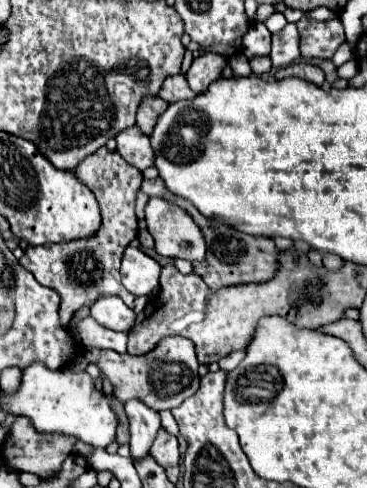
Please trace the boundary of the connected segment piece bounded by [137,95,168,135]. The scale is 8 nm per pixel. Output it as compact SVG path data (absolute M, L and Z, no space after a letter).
M145 95L139 105L139 111L137 111L137 127L147 135L153 129L157 115L161 115L161 111L165 111L167 107L168 103L163 99L153 97L153 95Z

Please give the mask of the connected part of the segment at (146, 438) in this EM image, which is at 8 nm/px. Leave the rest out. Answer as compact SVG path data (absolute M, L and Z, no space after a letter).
M131 399L125 403L125 413L131 423L131 457L143 457L149 453L149 447L161 427L159 413L145 405L141 399Z

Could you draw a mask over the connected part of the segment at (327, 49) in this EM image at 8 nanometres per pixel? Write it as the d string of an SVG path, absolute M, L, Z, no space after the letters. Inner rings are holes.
M301 19L297 23L299 29L299 49L301 49L301 57L305 59L331 59L337 51L337 47L345 41L345 33L343 33L343 25L339 19L331 19L331 21L309 21L309 19Z

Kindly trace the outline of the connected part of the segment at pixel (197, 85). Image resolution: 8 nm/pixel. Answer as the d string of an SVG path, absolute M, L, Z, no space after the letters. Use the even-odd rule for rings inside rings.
M203 53L197 59L193 59L189 71L185 73L185 79L189 87L199 93L209 87L215 79L221 77L221 69L227 65L227 59L217 53Z

